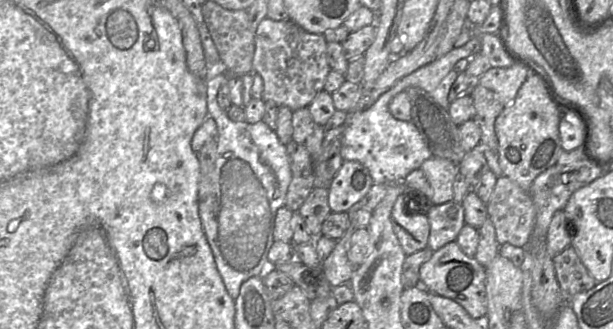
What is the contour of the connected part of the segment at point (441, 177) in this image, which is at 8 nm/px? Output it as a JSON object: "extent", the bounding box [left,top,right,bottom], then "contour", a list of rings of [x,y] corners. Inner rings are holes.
{"extent":[420,156,458,205],"contour":[[[432,156],[422,163],[420,169],[431,186],[431,203],[440,205],[454,200],[453,182],[458,165],[450,160]]]}

